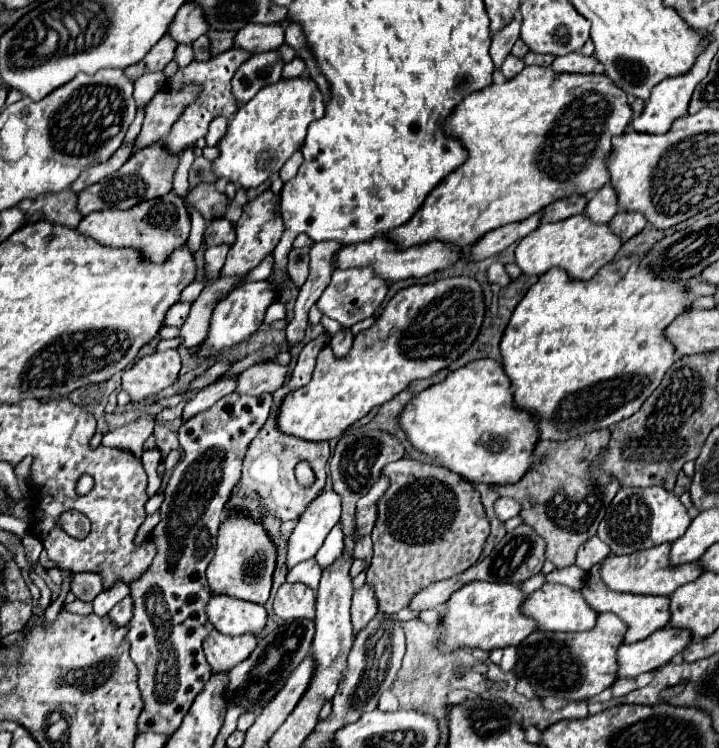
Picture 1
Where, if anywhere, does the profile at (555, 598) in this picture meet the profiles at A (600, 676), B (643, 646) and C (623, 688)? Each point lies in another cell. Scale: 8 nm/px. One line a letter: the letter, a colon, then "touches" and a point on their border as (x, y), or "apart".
A: touches (570, 632)
B: apart
C: apart

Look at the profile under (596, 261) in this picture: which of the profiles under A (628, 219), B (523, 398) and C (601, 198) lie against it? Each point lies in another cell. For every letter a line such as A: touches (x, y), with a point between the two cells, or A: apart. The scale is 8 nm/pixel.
A: touches (614, 233)
B: touches (575, 277)
C: touches (592, 221)

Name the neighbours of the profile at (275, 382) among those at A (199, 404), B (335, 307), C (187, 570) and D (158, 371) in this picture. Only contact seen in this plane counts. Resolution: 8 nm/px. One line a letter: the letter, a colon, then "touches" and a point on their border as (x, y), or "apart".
A: touches (234, 383)
B: apart
C: touches (253, 395)
D: apart

